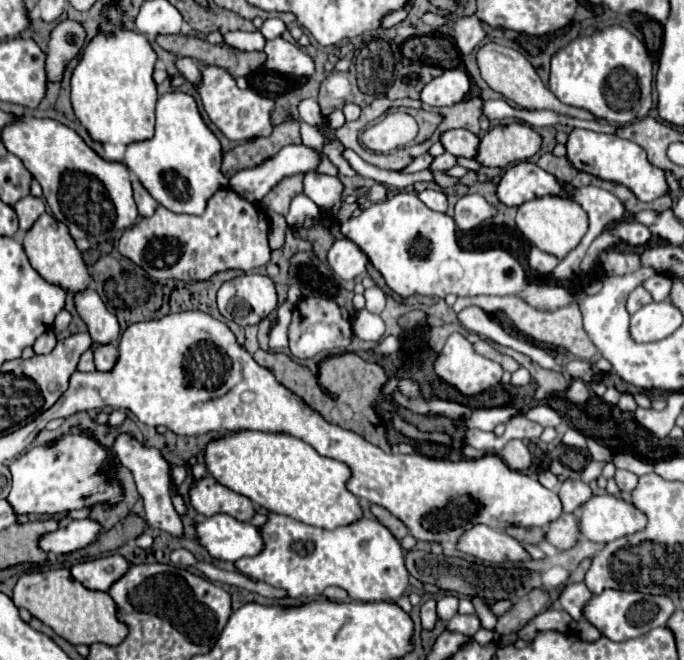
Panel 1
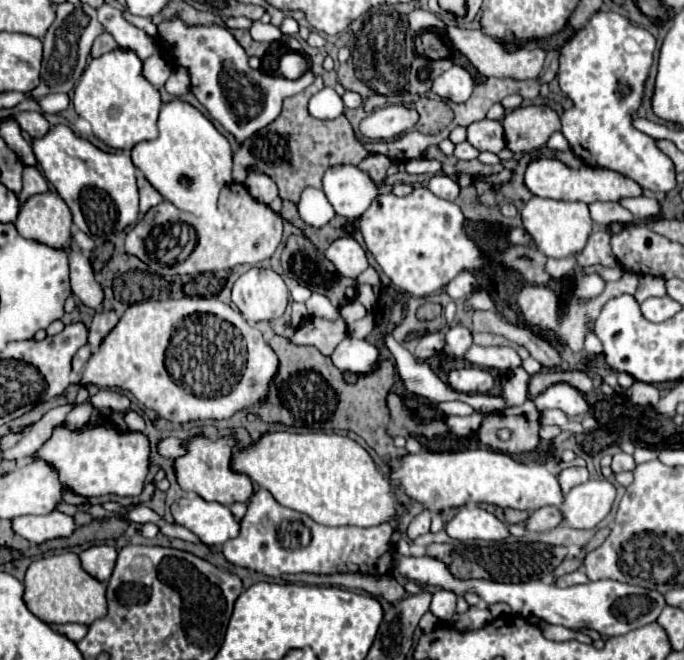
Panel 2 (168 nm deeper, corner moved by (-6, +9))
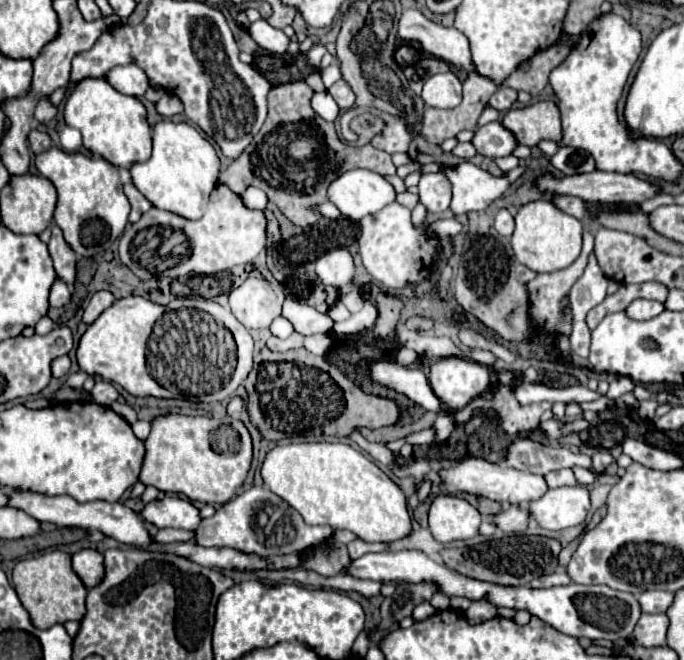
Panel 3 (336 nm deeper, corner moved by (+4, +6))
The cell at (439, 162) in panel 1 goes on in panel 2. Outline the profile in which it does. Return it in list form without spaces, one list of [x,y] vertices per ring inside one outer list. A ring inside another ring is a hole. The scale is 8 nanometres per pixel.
[[[460,143],[460,145],[456,145],[456,149],[454,149],[454,157],[456,159],[464,159],[464,161],[470,161],[470,159],[476,159],[478,157],[478,151],[470,145],[470,143]]]

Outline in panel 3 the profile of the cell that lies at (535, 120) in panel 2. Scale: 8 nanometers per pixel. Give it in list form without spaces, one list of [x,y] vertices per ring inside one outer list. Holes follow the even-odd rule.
[[[542,100],[526,108],[508,110],[502,124],[516,134],[516,140],[524,146],[536,146],[540,140],[562,142],[560,110],[554,102]]]

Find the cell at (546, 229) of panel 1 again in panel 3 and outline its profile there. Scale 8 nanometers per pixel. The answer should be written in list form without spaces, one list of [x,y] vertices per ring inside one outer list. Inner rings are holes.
[[[530,202],[516,214],[516,230],[510,238],[516,260],[534,272],[556,272],[568,268],[582,248],[582,224],[580,220],[556,210],[552,202]]]

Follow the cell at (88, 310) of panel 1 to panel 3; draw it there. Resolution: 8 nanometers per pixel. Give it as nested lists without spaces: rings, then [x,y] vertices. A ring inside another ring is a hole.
[[[52,224],[52,236],[50,236],[50,242],[48,242],[48,252],[50,252],[50,258],[52,258],[52,262],[54,262],[56,276],[64,278],[64,282],[68,282],[68,286],[72,288],[74,276],[76,276],[74,252],[72,252],[70,246],[64,242],[62,230],[60,230],[56,224]]]

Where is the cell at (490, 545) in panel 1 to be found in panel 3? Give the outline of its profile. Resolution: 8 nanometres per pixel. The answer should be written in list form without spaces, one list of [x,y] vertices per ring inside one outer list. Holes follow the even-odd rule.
[[[438,494],[430,502],[428,528],[438,542],[474,538],[480,526],[480,512],[464,498]]]

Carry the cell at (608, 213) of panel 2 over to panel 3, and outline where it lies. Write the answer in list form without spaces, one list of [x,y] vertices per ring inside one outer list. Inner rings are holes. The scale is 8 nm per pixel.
[[[556,196],[556,198],[552,198],[552,204],[558,210],[562,210],[570,216],[576,216],[578,220],[582,220],[584,214],[586,214],[586,202],[576,198],[576,196]]]

